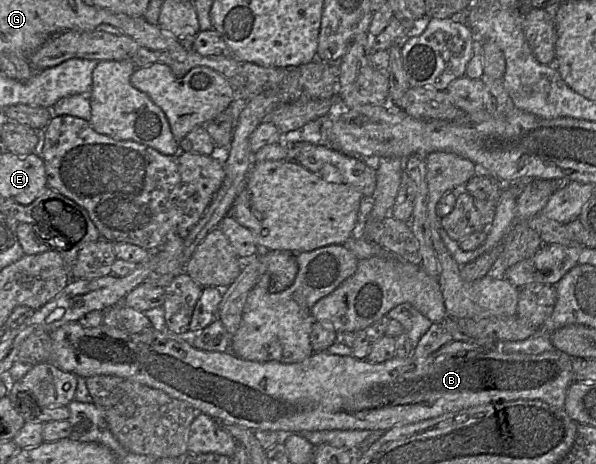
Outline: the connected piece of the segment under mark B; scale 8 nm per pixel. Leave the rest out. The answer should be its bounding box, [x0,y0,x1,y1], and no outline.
[44,321,575,434]

